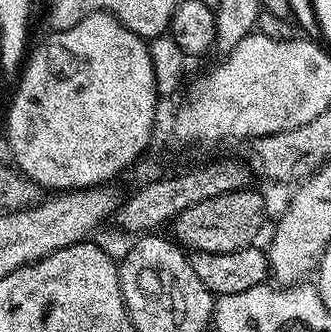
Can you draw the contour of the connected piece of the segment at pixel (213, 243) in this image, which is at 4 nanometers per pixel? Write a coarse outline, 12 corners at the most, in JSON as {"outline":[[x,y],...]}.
{"outline":[[254,188],[212,196],[172,223],[177,245],[236,252],[262,230]]}

